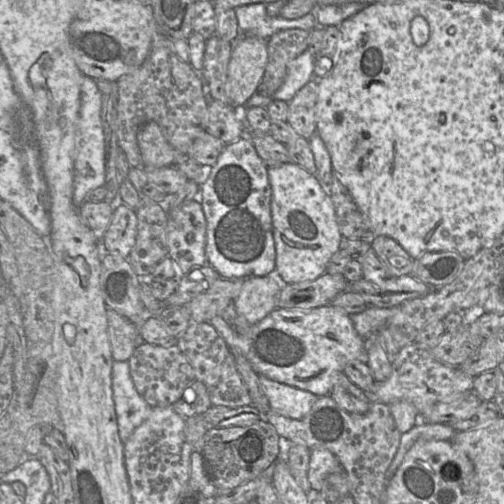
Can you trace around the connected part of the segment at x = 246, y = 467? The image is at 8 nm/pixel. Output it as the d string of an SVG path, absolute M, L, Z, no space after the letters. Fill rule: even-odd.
M265 419L249 426L210 428L205 435L201 455L208 477L216 487L217 493L229 493L273 466L279 459L279 439L275 428Z

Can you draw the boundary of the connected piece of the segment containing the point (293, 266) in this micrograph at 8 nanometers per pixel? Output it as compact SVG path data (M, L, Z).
M292 162L268 167L271 187L271 215L275 245L275 276L281 284L312 281L326 273L332 255L340 248L342 235L333 202L314 174Z

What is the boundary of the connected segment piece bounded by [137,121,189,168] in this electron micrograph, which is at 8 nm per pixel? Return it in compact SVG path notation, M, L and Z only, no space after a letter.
M147 122L137 134L137 142L142 157L143 168L174 166L188 157L174 149L164 137L156 122Z

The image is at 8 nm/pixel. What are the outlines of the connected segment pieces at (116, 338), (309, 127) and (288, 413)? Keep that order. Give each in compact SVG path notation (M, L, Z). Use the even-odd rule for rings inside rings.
M107 308L108 336L114 361L128 361L136 346L139 326L123 315Z
M312 78L288 103L287 122L299 136L310 139L316 134L318 79Z
M259 375L259 381L271 410L287 418L304 418L319 399L309 391L273 381L264 375Z

